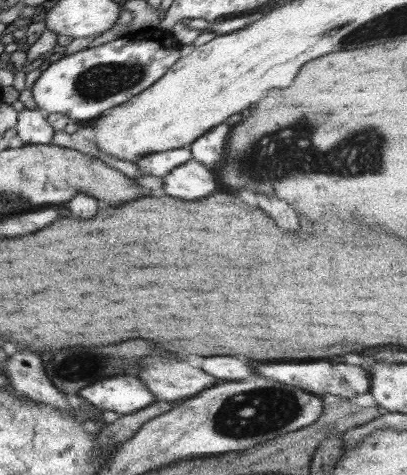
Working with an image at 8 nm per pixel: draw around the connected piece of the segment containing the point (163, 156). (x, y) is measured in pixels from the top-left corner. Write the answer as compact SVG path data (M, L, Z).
M185 147L147 155L135 164L143 170L143 175L151 174L163 178L170 171L180 165L187 164L190 160L192 160L192 152L189 147Z

